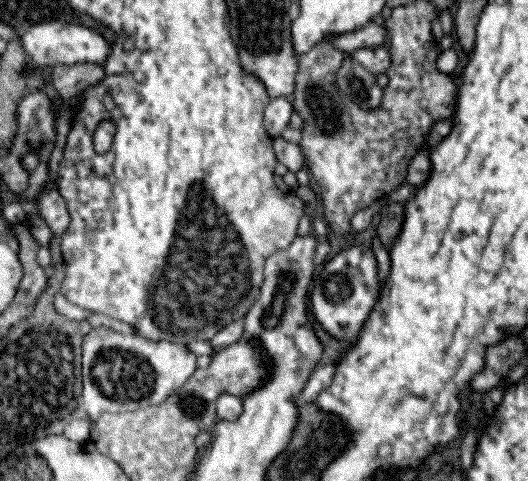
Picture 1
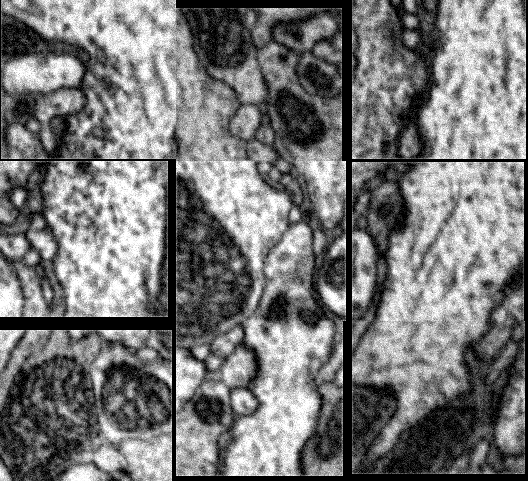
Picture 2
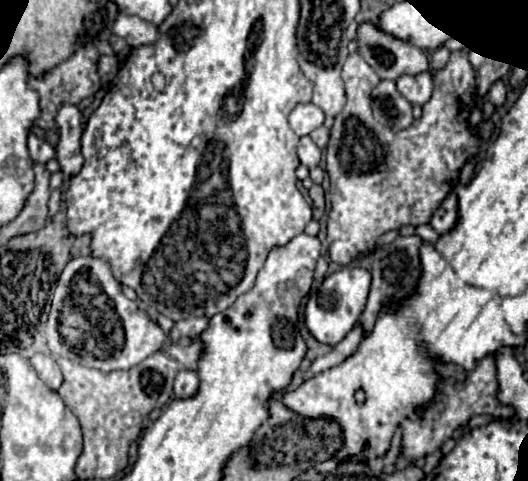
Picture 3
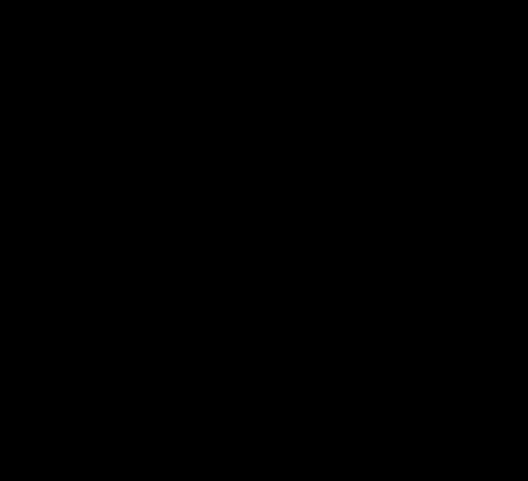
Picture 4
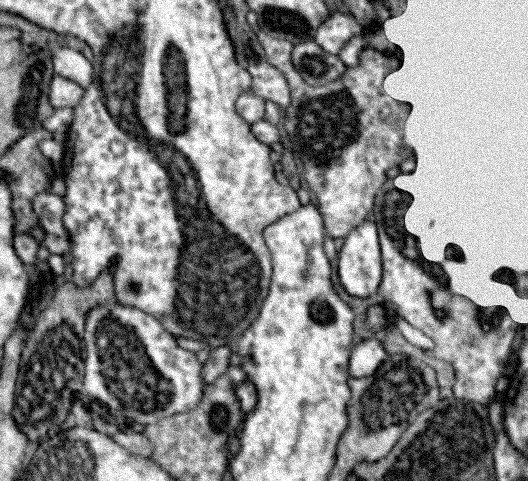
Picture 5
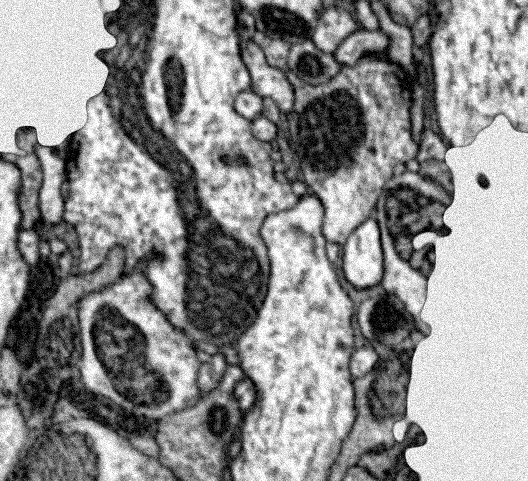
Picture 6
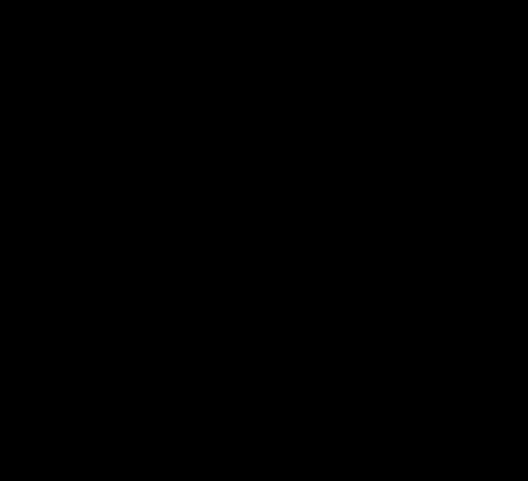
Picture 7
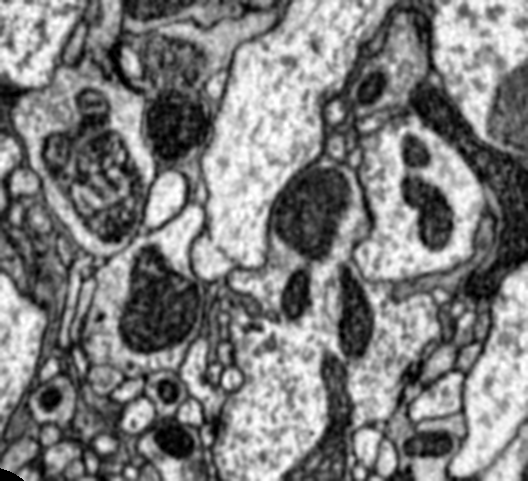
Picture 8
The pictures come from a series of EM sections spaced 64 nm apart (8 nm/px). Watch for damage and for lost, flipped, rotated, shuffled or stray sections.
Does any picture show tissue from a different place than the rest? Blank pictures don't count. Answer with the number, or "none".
none

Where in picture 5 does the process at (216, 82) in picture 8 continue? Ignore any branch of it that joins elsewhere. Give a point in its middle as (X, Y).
(369, 355)

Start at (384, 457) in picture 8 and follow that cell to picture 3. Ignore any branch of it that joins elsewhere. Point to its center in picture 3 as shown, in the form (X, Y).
(137, 33)

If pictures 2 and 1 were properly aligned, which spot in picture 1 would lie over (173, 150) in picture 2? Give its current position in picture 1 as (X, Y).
(187, 139)

